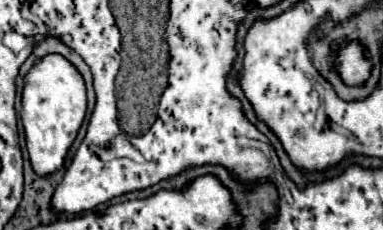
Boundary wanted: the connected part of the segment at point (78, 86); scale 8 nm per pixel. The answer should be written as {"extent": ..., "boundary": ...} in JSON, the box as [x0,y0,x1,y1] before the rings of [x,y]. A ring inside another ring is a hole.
{"extent":[21,53,87,177],"boundary":[[[49,53],[33,63],[29,73],[25,75],[25,87],[21,95],[23,113],[21,123],[25,129],[27,151],[31,157],[31,165],[37,175],[45,177],[63,167],[65,155],[71,143],[77,137],[77,131],[83,125],[87,111],[85,97],[85,81],[75,65],[71,65],[63,55]]]}

